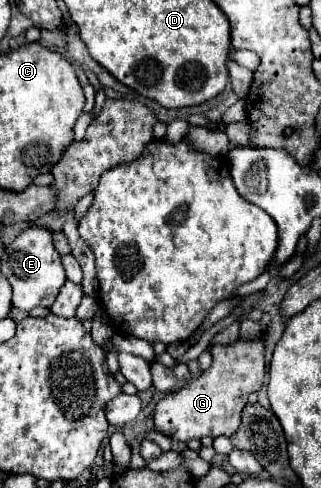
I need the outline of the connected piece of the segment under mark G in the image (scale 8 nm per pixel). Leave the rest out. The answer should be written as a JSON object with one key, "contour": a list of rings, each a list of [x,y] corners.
{"contour":[[[236,341],[232,345],[214,345],[210,349],[214,355],[212,367],[204,371],[198,379],[192,379],[180,391],[166,395],[154,409],[154,431],[170,433],[174,441],[202,439],[206,435],[230,437],[240,425],[240,413],[248,401],[250,393],[258,393],[264,383],[266,363],[264,363],[264,341]]]}

